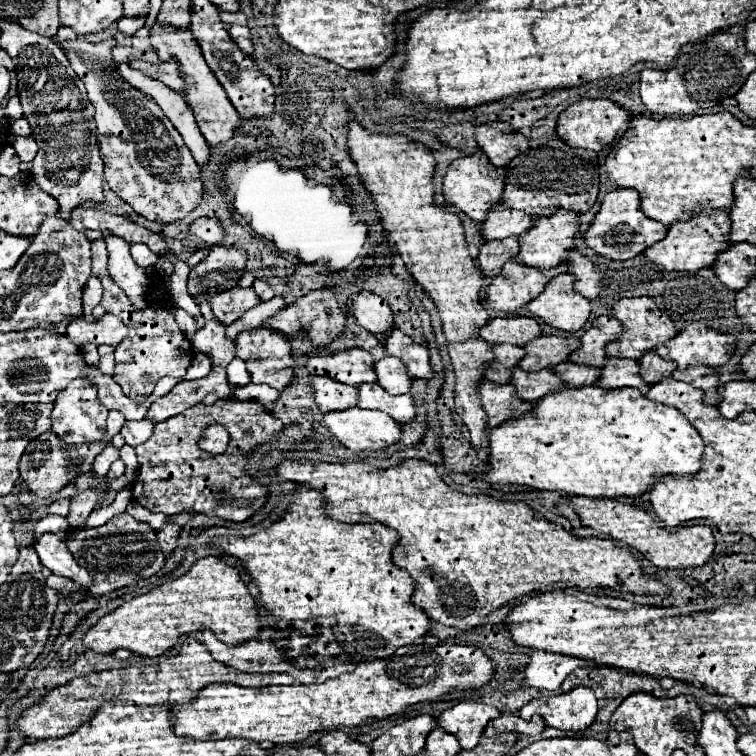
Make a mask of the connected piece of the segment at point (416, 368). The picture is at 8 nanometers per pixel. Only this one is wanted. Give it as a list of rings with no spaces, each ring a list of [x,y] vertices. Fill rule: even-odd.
[[[398,328],[392,330],[390,336],[384,338],[384,350],[390,356],[398,356],[412,378],[432,378],[434,370],[430,366],[430,352],[426,346],[420,346],[412,342],[406,334],[402,334]]]

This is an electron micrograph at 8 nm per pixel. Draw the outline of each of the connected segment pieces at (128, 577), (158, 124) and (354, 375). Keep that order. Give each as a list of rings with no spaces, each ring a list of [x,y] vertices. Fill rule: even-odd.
[[[126,512],[112,518],[108,524],[100,528],[82,528],[72,532],[66,544],[70,552],[76,556],[76,562],[88,568],[88,572],[92,572],[92,578],[96,584],[90,588],[90,594],[96,594],[96,596],[110,594],[118,588],[124,588],[124,586],[136,584],[138,580],[146,580],[154,576],[156,572],[160,572],[166,560],[160,550],[156,532],[148,524],[134,520]]]
[[[78,38],[60,46],[78,78],[86,84],[88,100],[94,106],[96,138],[108,186],[146,220],[170,224],[186,218],[202,202],[200,168],[160,106],[118,74],[118,64],[112,58],[114,38],[98,44]]]
[[[362,348],[336,352],[322,358],[306,358],[306,370],[314,376],[326,376],[350,386],[362,386],[378,380],[374,372],[374,358]]]

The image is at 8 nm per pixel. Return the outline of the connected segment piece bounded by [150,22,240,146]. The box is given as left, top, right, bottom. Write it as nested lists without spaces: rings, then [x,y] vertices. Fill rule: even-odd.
[[[156,22],[150,30],[150,48],[156,52],[161,61],[176,58],[180,62],[182,77],[187,86],[182,96],[188,102],[188,106],[192,108],[192,112],[196,116],[196,122],[198,122],[208,146],[228,142],[234,136],[236,128],[240,126],[240,118],[238,118],[238,112],[232,108],[224,88],[222,88],[212,70],[208,68],[208,64],[202,56],[202,50],[200,50],[196,38],[192,36],[192,32],[188,28],[172,28],[170,24],[158,24]]]

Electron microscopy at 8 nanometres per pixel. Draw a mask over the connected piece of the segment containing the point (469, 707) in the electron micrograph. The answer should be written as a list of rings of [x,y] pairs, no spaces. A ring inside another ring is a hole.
[[[460,702],[452,708],[448,708],[440,718],[438,724],[446,728],[446,732],[454,734],[460,740],[460,746],[464,750],[472,750],[478,746],[482,732],[486,730],[486,724],[494,718],[498,718],[502,712],[494,706],[482,704],[482,702]]]

